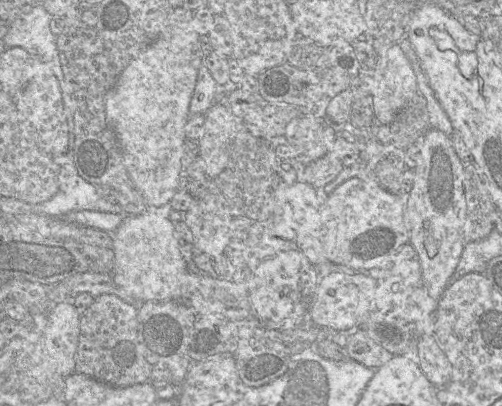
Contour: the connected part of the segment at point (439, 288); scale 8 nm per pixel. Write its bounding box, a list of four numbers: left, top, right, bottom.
[405,129,466,302]

